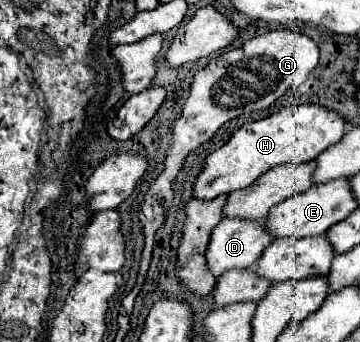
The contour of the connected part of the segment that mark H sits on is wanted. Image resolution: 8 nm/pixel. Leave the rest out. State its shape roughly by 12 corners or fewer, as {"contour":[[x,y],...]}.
{"contour":[[316,104],[244,124],[210,152],[192,196],[214,200],[344,134]]}

